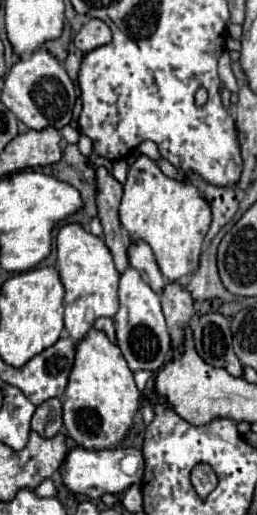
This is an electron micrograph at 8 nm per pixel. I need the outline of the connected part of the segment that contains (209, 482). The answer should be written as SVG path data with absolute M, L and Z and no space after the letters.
M196 465L192 469L192 485L200 497L206 497L206 489L214 489L218 483L212 469L204 469L204 465Z

